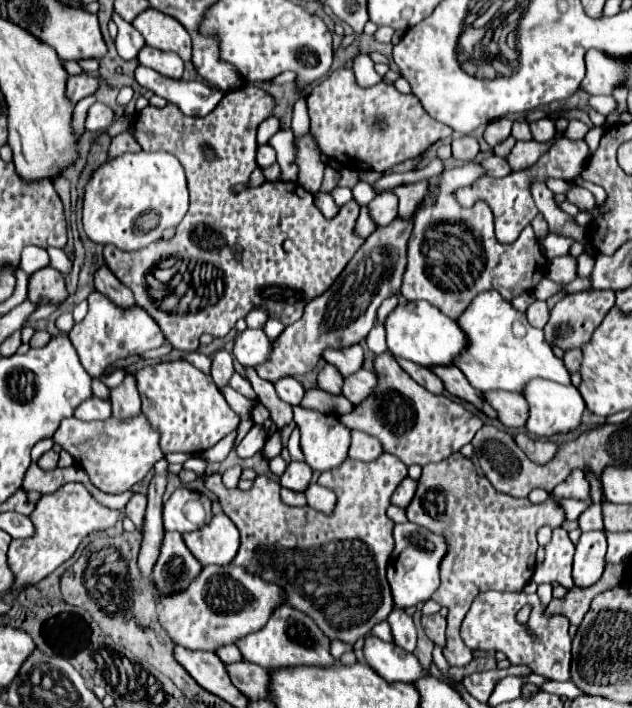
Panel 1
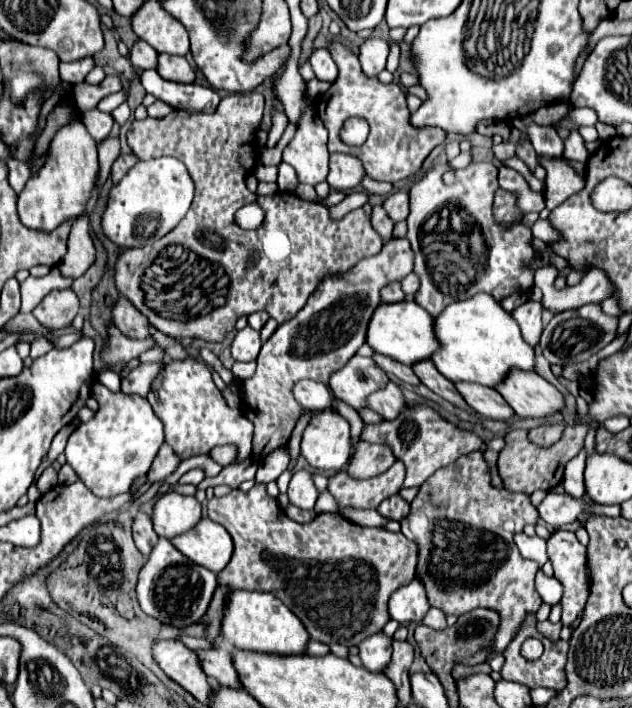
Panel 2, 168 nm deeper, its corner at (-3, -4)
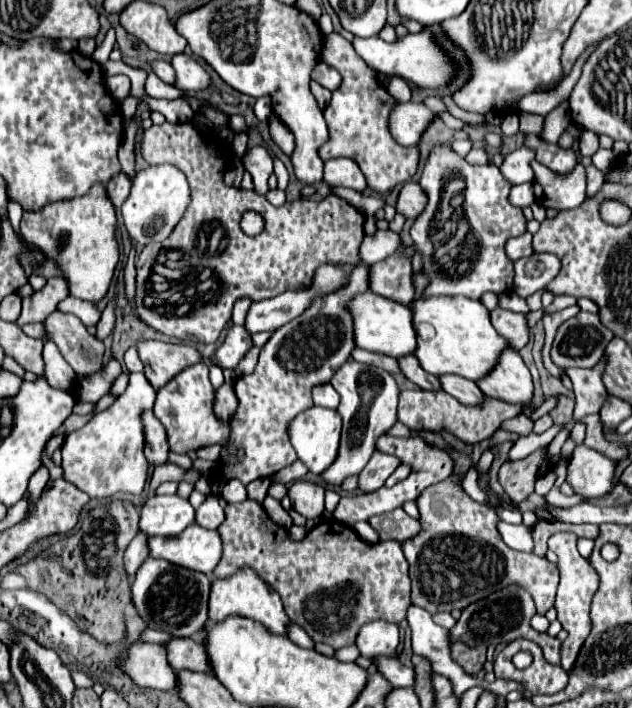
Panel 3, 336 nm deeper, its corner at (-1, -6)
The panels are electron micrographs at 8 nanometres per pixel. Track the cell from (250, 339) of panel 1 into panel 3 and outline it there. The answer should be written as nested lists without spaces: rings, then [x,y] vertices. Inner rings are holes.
[[[233,326],[223,346],[213,354],[211,360],[221,368],[235,368],[251,348],[253,348],[251,334],[243,326]]]

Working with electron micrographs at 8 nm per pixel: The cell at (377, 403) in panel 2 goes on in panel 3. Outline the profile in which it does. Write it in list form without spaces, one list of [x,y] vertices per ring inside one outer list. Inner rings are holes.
[[[401,390],[397,418],[411,430],[443,430],[447,428],[463,442],[481,442],[483,438],[491,436],[505,420],[515,418],[521,412],[521,406],[513,406],[507,402],[497,402],[495,398],[487,398],[481,406],[465,406],[457,402],[453,396],[439,392],[423,392],[423,390]]]

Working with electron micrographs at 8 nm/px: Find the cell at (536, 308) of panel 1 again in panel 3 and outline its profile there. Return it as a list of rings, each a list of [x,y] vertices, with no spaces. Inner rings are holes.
[[[497,308],[491,312],[491,322],[495,330],[509,340],[513,350],[521,350],[529,342],[529,324],[527,324],[527,314],[521,312],[511,312]]]

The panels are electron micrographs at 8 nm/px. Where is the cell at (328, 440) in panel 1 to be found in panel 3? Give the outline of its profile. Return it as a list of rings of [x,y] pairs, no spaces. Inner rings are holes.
[[[313,406],[313,408],[301,412],[291,422],[291,444],[293,444],[295,452],[297,452],[297,458],[313,474],[323,474],[337,460],[339,442],[341,442],[341,416],[337,414],[337,410]]]

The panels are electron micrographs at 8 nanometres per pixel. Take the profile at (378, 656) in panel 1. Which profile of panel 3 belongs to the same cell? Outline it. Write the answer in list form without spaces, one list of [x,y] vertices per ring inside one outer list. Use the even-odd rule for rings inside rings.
[[[369,622],[361,628],[357,636],[357,648],[365,658],[377,656],[393,656],[399,644],[399,628],[389,622]]]

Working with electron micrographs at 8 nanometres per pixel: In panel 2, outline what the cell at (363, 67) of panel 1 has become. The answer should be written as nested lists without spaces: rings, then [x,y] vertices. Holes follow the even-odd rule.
[[[367,38],[359,46],[359,60],[363,66],[363,72],[367,76],[377,76],[381,70],[385,70],[385,62],[389,56],[389,44],[381,38]]]

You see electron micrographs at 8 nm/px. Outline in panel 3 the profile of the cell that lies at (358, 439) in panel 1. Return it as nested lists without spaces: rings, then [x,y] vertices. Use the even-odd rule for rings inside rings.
[[[375,450],[371,460],[367,462],[367,466],[359,474],[359,490],[373,492],[373,490],[381,488],[385,484],[385,478],[389,478],[399,464],[401,462],[395,456]]]

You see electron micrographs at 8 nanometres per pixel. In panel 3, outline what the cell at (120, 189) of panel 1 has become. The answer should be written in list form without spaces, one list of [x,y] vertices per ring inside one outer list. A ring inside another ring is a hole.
[[[159,164],[159,166],[149,166],[145,170],[139,170],[133,178],[131,194],[121,206],[121,216],[129,232],[129,238],[143,246],[165,240],[173,232],[177,222],[183,218],[189,202],[191,202],[191,192],[189,192],[187,178],[175,166]]]

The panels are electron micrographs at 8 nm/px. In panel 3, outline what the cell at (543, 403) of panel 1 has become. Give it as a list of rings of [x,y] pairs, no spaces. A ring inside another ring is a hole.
[[[513,350],[501,354],[493,374],[483,378],[477,384],[487,396],[509,402],[509,404],[527,404],[533,398],[533,380],[523,358]]]

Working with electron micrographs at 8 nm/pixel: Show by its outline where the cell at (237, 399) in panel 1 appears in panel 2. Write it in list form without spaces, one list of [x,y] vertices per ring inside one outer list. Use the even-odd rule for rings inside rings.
[[[215,446],[215,448],[211,448],[209,456],[211,456],[217,464],[221,464],[221,466],[229,466],[229,464],[235,460],[237,450],[235,450],[233,446]]]

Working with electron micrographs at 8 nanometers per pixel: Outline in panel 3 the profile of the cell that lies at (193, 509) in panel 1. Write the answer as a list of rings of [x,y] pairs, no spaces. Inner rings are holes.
[[[151,494],[141,510],[139,528],[149,536],[177,536],[195,522],[195,510],[189,500]]]

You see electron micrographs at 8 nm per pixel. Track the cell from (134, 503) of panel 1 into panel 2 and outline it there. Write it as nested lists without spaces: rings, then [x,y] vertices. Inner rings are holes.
[[[137,512],[135,524],[133,524],[133,540],[135,540],[135,546],[139,548],[139,552],[143,556],[149,556],[149,552],[153,550],[153,546],[159,540],[159,536],[153,530],[153,522],[151,522],[149,514]]]

